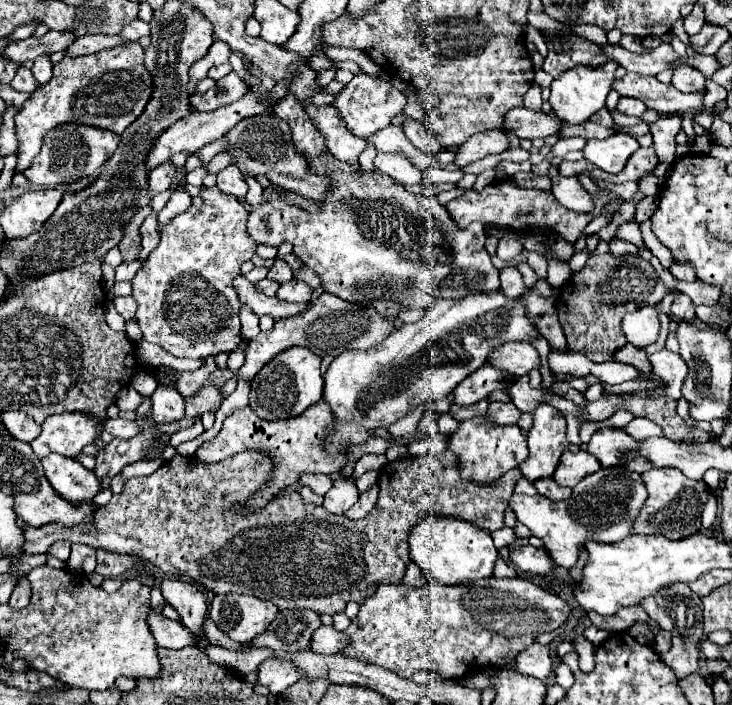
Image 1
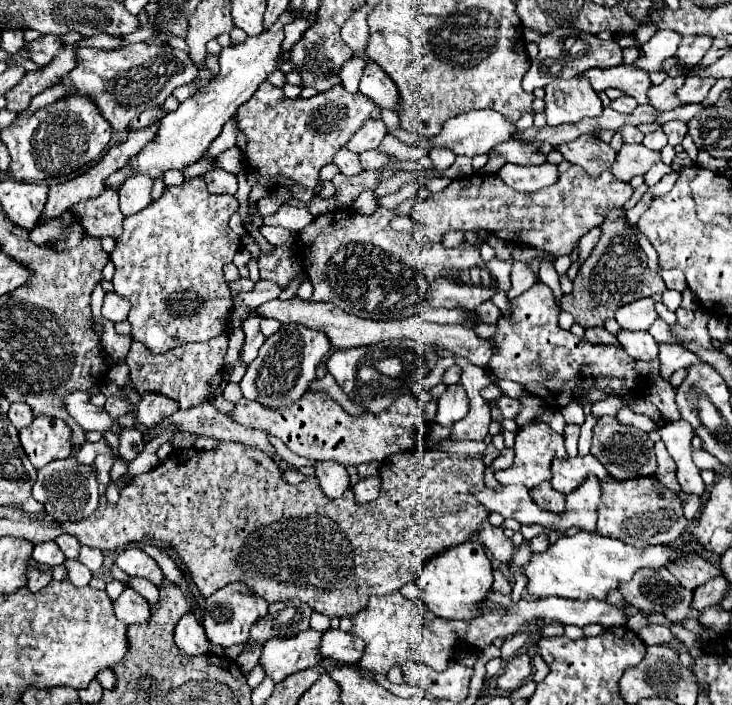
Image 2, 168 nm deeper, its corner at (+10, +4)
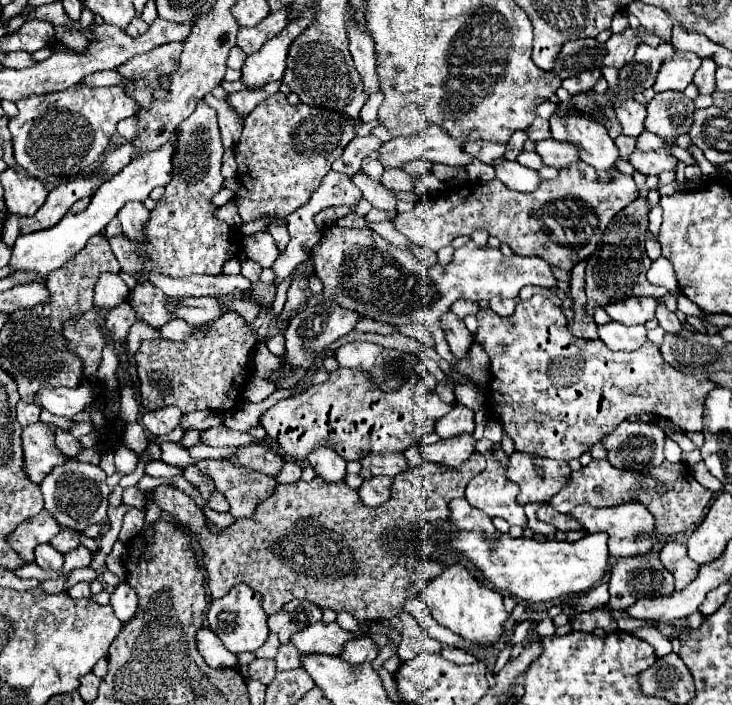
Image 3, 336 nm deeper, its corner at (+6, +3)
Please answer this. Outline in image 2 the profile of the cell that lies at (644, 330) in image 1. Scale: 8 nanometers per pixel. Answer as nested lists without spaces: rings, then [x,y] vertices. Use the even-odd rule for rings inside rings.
[[[641,298],[637,302],[625,304],[615,312],[615,320],[619,322],[619,326],[623,330],[631,330],[631,332],[645,332],[649,330],[649,326],[657,320],[657,312],[655,312],[655,302],[651,298]]]

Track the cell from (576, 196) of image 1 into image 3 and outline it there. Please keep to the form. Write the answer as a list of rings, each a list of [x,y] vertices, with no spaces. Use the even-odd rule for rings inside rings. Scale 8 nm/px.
[[[499,157],[491,165],[497,171],[497,179],[503,181],[513,191],[531,193],[531,189],[537,189],[537,183],[541,183],[537,171],[527,169],[517,161],[507,161],[505,157]]]

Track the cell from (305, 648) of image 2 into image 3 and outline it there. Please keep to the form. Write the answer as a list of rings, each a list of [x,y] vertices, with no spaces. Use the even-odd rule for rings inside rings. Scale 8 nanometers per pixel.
[[[337,621],[333,623],[313,623],[307,629],[295,633],[291,643],[299,649],[299,653],[327,653],[327,655],[341,655],[343,645],[351,639],[357,639],[351,631],[339,627]]]

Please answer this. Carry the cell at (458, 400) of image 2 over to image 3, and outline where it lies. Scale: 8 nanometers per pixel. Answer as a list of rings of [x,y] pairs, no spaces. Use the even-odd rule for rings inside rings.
[[[457,403],[457,409],[451,409],[445,417],[441,417],[435,425],[435,433],[441,439],[451,439],[461,433],[473,433],[475,421],[473,421],[473,411],[467,409],[465,405]]]

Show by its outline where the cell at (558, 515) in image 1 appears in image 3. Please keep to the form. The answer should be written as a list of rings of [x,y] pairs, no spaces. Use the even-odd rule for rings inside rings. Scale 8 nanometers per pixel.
[[[481,439],[477,445],[475,445],[475,451],[483,453],[485,461],[487,461],[487,467],[483,473],[475,475],[467,489],[465,489],[465,499],[469,501],[469,505],[481,509],[485,515],[489,515],[491,519],[493,517],[501,517],[505,519],[509,525],[519,525],[519,527],[527,527],[527,517],[523,513],[523,507],[517,505],[517,485],[513,485],[511,481],[505,481],[505,465],[509,463],[509,457],[501,451],[499,445],[487,441],[487,439]]]

